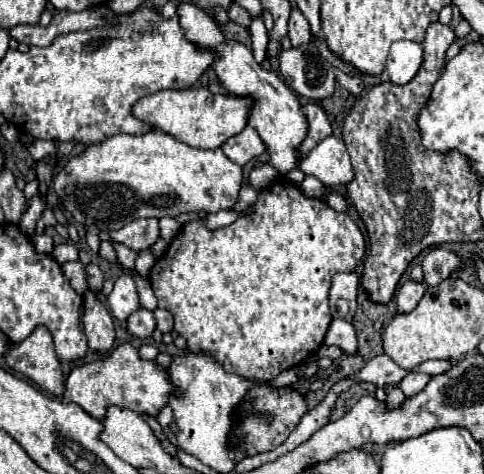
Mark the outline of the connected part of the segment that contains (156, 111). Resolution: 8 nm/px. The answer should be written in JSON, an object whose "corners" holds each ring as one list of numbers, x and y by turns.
{"corners":[[188,88,188,90,160,90,152,96,142,98,134,106,134,116,154,124,162,132,178,138,180,142,194,148,220,148,228,138,240,134,248,124,250,110,254,100,248,96,222,96,206,88]]}

